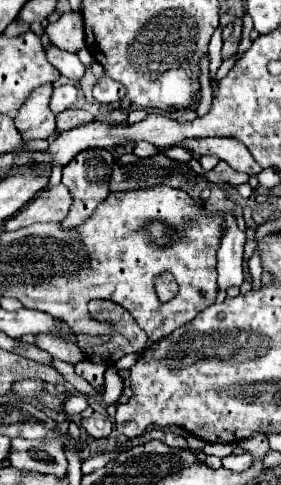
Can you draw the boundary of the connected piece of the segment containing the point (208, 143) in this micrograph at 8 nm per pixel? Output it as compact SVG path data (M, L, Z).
M185 139L185 147L199 155L217 155L221 161L227 161L235 171L255 175L259 173L259 163L255 163L253 155L243 147L243 143L235 143L235 139Z

